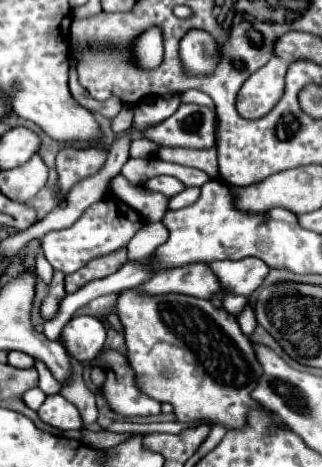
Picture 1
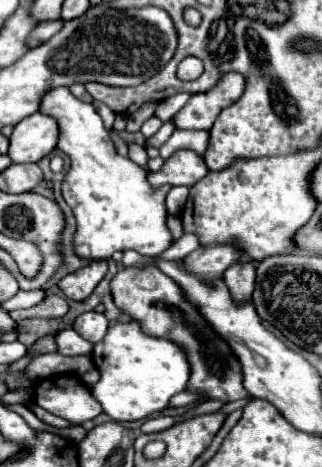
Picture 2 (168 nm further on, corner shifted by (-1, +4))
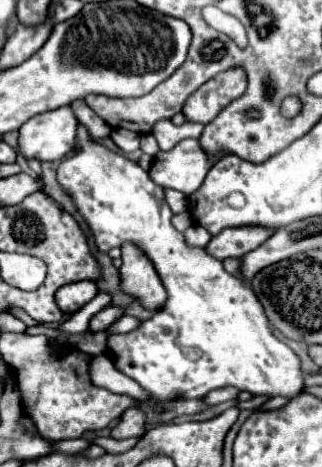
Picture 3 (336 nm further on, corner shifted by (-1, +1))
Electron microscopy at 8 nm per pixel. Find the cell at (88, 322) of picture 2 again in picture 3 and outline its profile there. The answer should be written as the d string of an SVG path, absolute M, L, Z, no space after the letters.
M122 316L122 318L118 318L106 332L130 332L130 330L134 330L136 326L140 324L140 320L138 318L134 318L134 316Z

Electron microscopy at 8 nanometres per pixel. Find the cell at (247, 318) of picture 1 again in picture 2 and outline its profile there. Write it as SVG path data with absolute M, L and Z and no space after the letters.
M234 263L230 269L226 269L224 273L224 283L228 285L230 293L234 299L250 299L252 291L254 291L254 279L256 279L256 267L254 263L250 265L242 265L242 263Z

